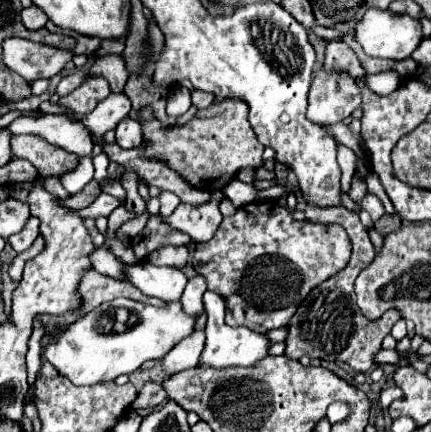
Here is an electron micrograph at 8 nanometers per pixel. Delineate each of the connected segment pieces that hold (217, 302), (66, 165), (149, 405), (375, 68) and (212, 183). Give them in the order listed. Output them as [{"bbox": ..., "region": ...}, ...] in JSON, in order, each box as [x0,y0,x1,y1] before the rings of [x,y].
[{"bbox":[199,291,269,367],"region":[[[205,291],[203,295],[203,305],[205,305],[205,313],[207,313],[207,325],[205,325],[205,333],[207,333],[207,341],[205,341],[205,349],[199,357],[199,367],[249,367],[255,365],[257,361],[261,361],[267,355],[269,349],[269,341],[265,335],[261,333],[253,333],[251,329],[245,327],[229,327],[225,325],[223,317],[225,311],[221,311],[221,297],[213,295],[211,291]]]},{"bbox":[11,135,79,177],"region":[[[13,135],[11,149],[15,157],[31,161],[41,177],[63,175],[67,171],[73,171],[79,159],[77,155],[59,149],[37,135]]]},{"bbox":[131,383,165,411],"region":[[[145,383],[145,387],[139,391],[135,403],[131,405],[135,411],[139,409],[157,409],[161,403],[165,403],[165,389],[161,383]]]},{"bbox":[341,35,393,73],"region":[[[345,35],[341,41],[345,41],[345,43],[349,43],[351,47],[353,47],[353,51],[357,53],[357,57],[361,59],[361,63],[363,63],[363,67],[365,67],[365,71],[367,73],[381,73],[381,71],[389,71],[391,69],[391,65],[393,65],[393,61],[385,61],[385,59],[375,59],[375,57],[369,57],[369,55],[365,55],[363,53],[363,49],[361,49],[361,45],[351,37],[351,35]]]},{"bbox":[139,101,265,191],"region":[[[221,101],[197,111],[197,115],[185,125],[163,125],[155,119],[149,107],[143,107],[139,111],[139,123],[143,127],[145,143],[143,159],[165,163],[197,189],[221,191],[241,167],[263,163],[261,155],[265,147],[257,141],[247,121],[247,113],[249,107],[243,101]]]}]

